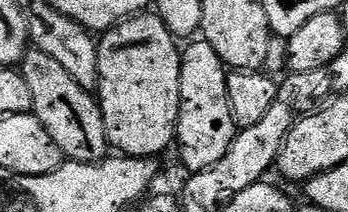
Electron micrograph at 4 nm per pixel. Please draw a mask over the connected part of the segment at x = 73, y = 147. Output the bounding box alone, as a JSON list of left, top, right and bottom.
[19,49,110,164]

